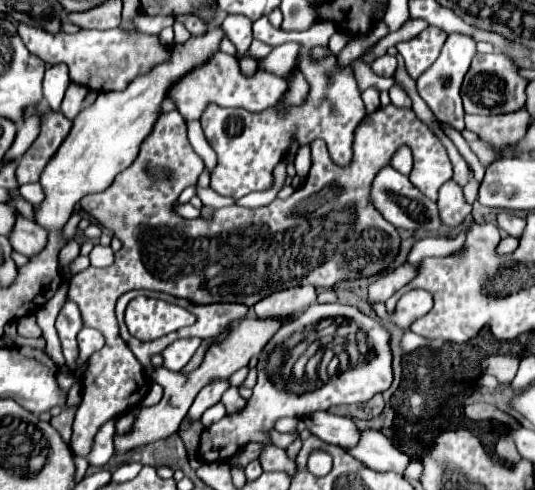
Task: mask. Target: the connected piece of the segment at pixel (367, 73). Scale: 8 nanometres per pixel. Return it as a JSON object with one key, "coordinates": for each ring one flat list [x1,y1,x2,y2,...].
{"coordinates":[[355,60,352,63,353,72,360,91,364,91,369,87,375,87,379,91,389,91,395,84,393,77,385,78,377,76,365,63]]}

